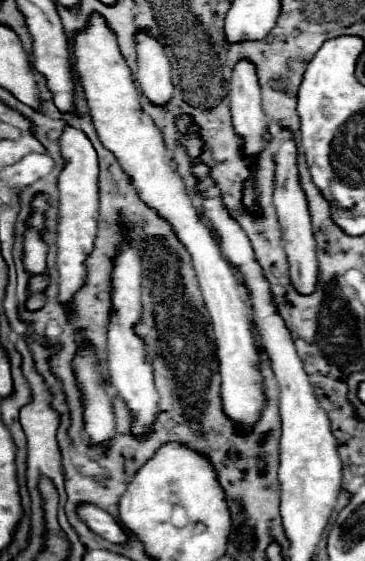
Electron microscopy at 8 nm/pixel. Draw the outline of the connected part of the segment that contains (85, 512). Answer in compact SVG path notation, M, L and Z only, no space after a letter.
M79 503L77 505L77 515L79 519L97 535L101 535L103 539L111 541L111 543L119 543L123 541L125 533L121 529L121 525L103 509L99 509L97 505L91 503Z

